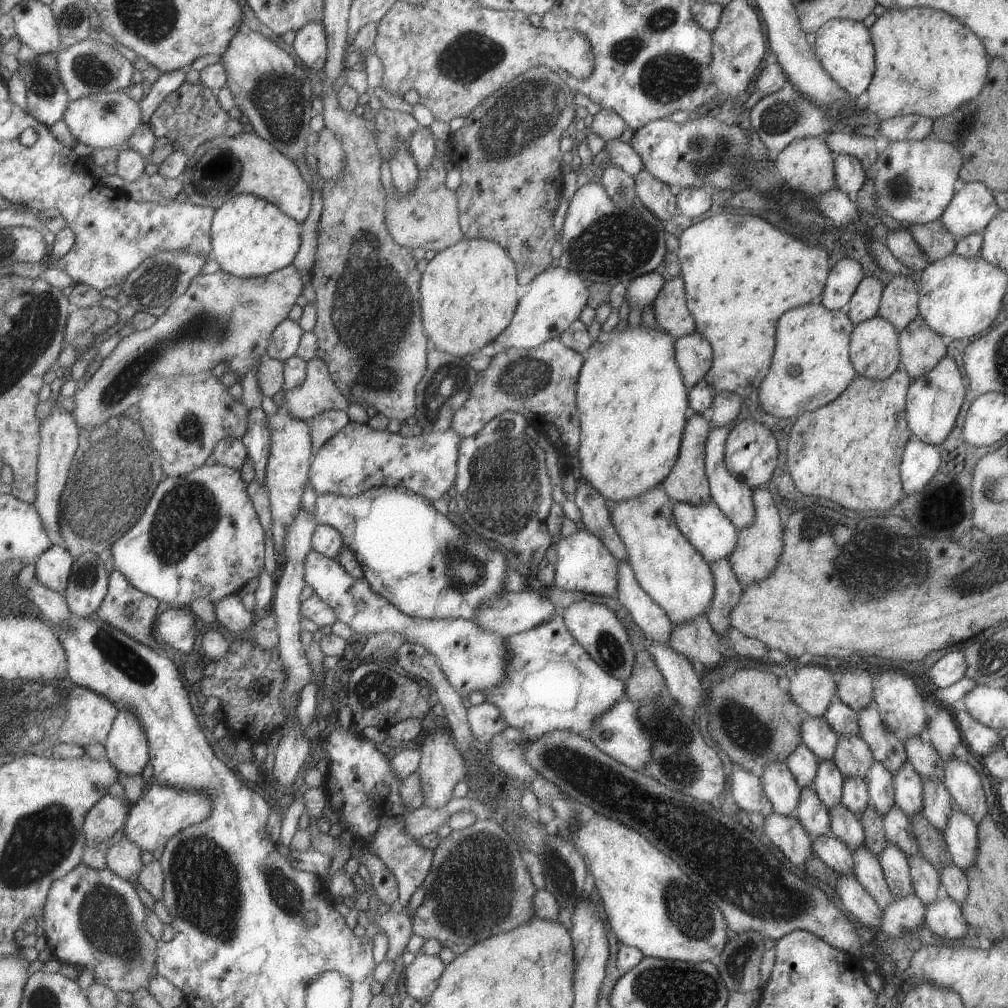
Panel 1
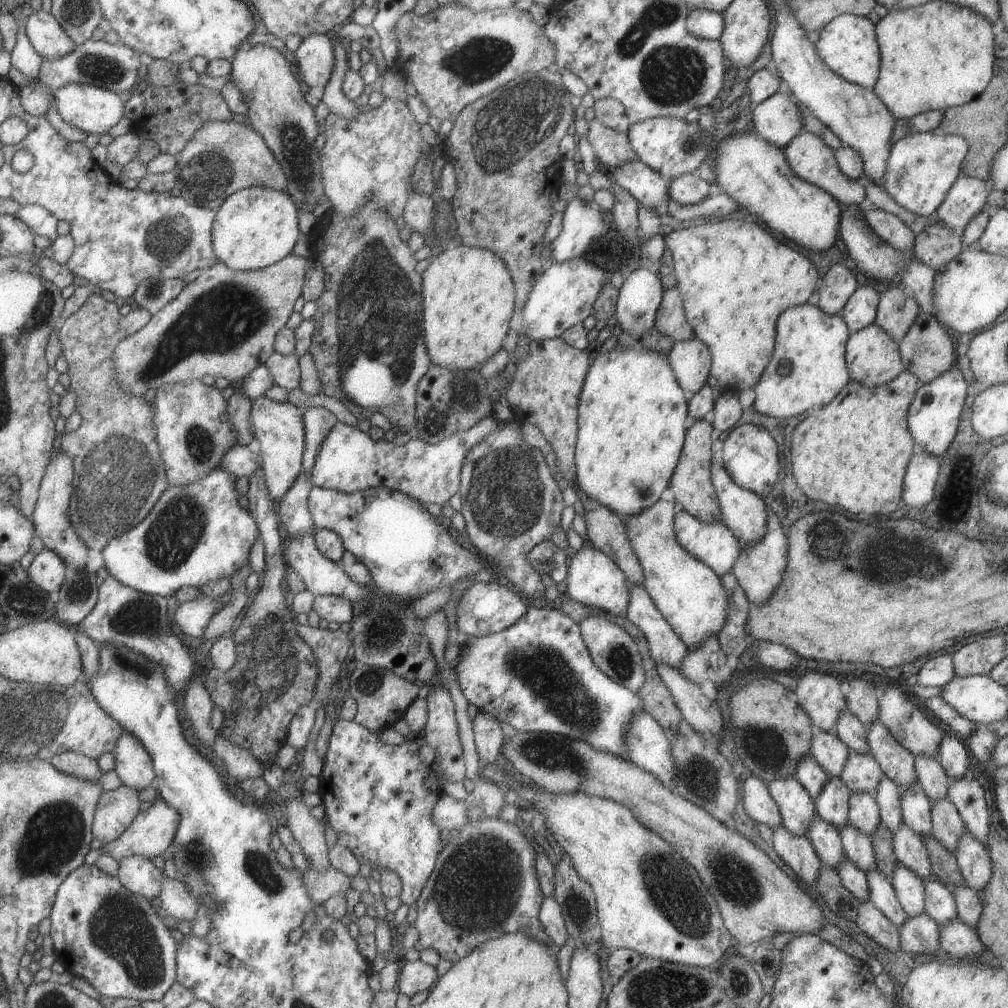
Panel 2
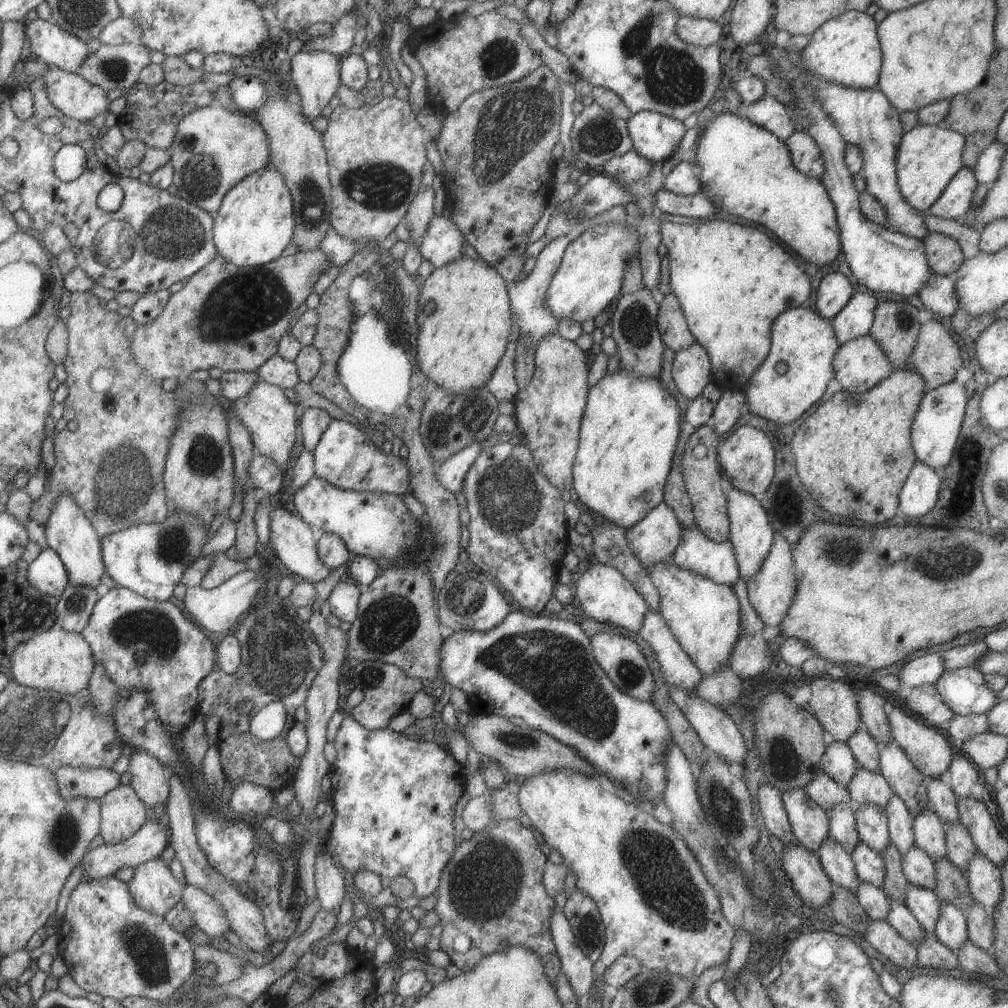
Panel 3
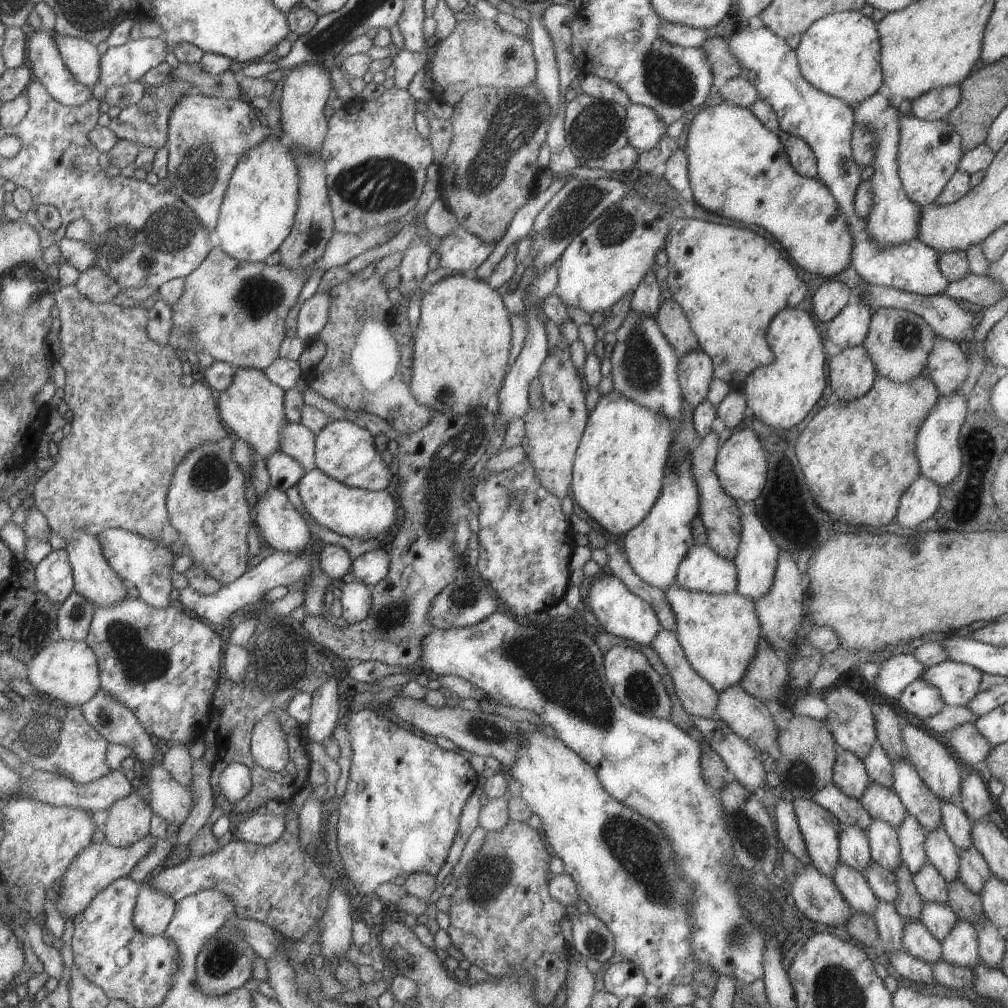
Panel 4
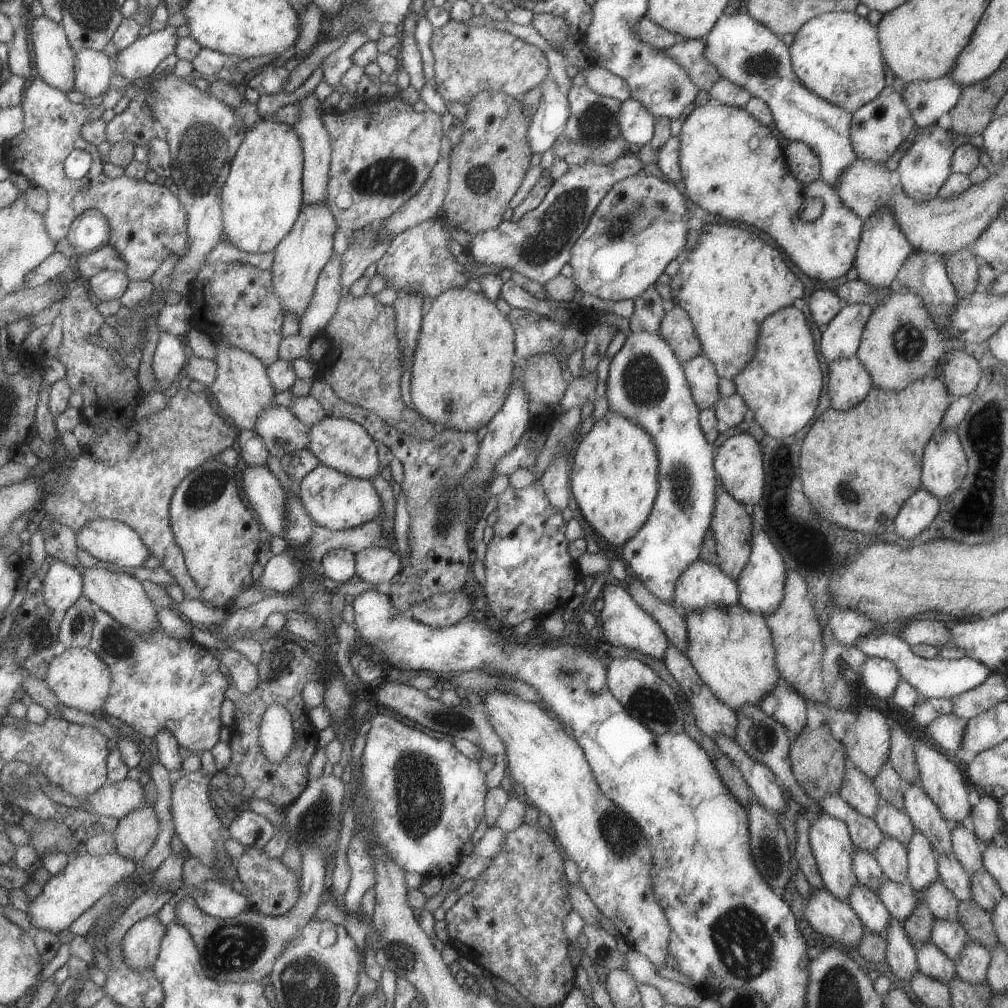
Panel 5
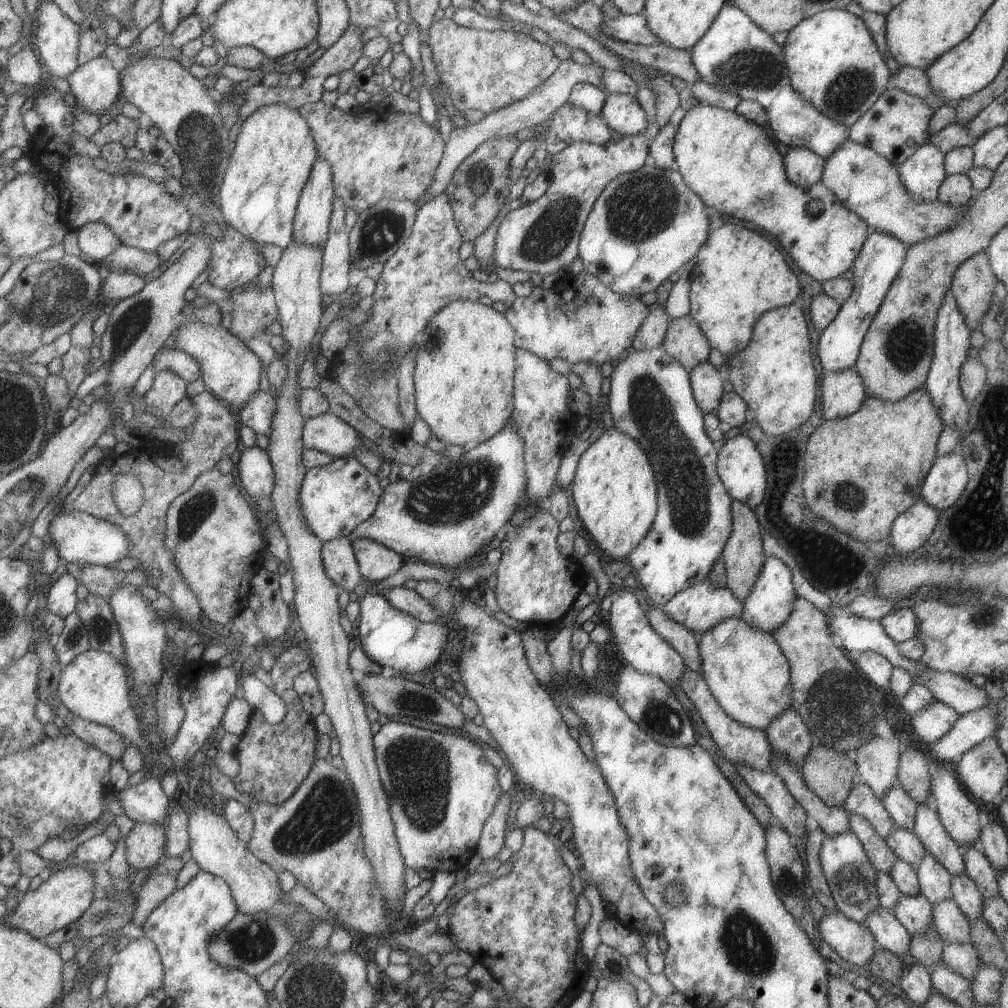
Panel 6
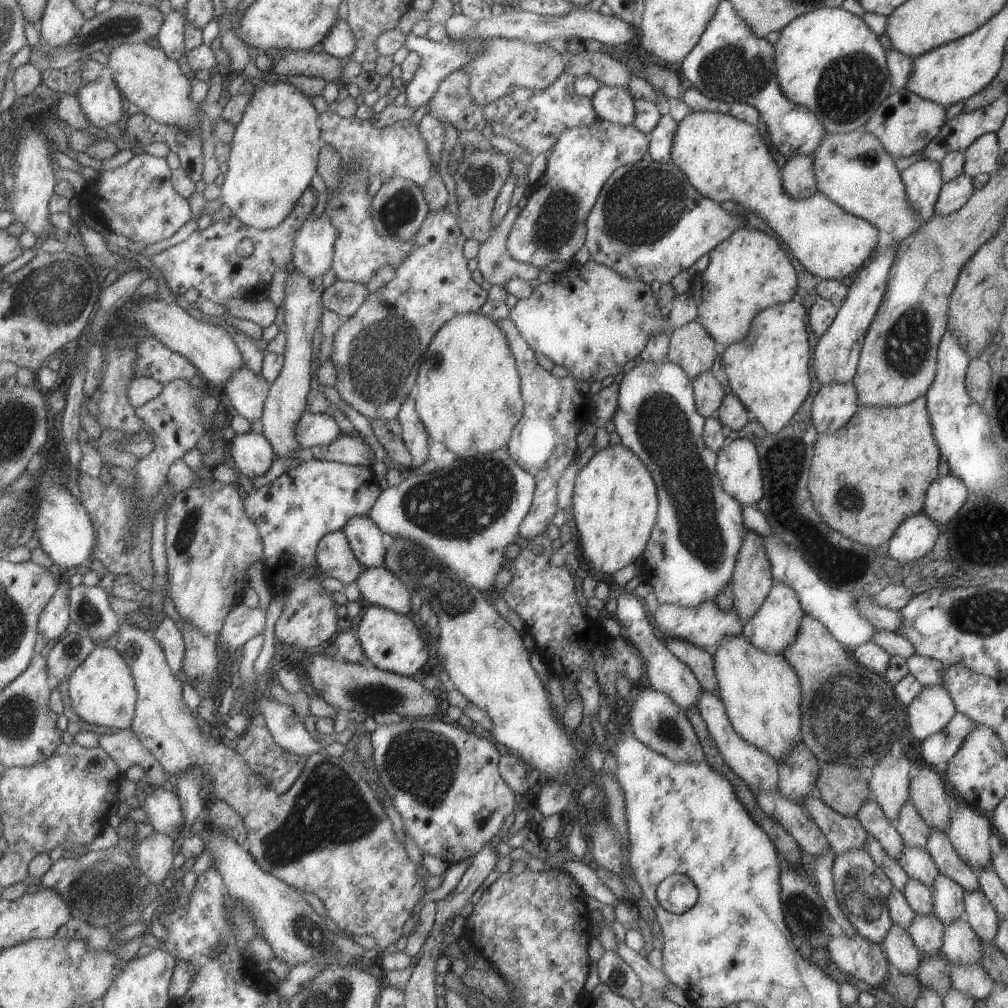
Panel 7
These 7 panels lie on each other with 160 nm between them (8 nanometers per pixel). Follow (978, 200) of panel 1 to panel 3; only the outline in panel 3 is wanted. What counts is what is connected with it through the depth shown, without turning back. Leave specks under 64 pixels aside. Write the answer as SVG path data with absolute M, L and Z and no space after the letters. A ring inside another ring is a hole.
M967 166L961 167L949 180L939 198L928 208L927 214L942 219L964 216L972 206L972 192L976 186L972 170Z

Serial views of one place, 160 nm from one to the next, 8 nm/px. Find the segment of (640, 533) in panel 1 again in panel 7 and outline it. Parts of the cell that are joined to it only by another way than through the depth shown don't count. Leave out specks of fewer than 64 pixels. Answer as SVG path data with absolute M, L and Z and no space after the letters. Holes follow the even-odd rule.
M743 635L722 637L711 655L714 673L720 688L718 697L722 700L726 715L733 730L745 742L768 754L777 763L802 742L800 731L800 686L795 671L781 655L756 649Z

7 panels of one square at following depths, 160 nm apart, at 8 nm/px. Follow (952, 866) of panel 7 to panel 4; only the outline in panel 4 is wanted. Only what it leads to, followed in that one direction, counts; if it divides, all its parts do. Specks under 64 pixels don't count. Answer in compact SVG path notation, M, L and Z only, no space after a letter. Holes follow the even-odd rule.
M905 758L893 762L892 770L892 789L899 797L904 809L926 830L927 833L934 831L941 826L940 806L941 800L937 798L925 783L917 776L915 769L911 763L904 762Z

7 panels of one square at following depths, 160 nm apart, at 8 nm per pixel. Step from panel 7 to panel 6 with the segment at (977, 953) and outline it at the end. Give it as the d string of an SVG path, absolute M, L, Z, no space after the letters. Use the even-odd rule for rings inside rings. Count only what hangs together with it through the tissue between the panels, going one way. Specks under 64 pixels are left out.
M952 898L932 904L932 917L936 931L944 943L970 942L970 922Z

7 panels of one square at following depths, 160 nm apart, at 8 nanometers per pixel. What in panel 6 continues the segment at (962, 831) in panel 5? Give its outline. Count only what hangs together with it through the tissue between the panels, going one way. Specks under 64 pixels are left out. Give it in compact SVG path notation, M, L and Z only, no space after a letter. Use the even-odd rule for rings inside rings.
M977 845L962 848L965 874L977 885L981 896L990 899L998 894L998 872L993 870Z

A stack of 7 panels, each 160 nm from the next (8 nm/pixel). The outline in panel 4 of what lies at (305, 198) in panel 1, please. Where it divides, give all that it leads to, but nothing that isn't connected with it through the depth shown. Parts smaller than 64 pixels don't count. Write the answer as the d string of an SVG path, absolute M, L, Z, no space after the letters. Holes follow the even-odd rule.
M196 91L181 95L173 105L167 121L167 136L163 147L167 150L167 180L174 195L182 199L202 223L208 234L216 230L222 198L232 170L241 155L265 138L266 127L259 120L259 112L248 100L208 97Z

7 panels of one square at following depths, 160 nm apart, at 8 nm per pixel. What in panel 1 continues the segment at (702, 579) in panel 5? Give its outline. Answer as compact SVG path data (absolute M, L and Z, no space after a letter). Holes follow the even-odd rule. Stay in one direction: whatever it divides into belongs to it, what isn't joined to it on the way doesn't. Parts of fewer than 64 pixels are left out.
M711 500L700 506L674 502L672 518L679 532L687 538L687 542L701 554L707 563L715 562L721 558L728 559L729 554L733 552L737 541L737 529Z

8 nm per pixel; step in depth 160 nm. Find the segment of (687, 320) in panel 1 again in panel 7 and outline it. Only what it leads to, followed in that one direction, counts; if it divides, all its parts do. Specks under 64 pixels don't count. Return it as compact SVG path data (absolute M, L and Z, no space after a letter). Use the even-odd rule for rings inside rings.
M699 322L673 328L669 337L666 358L680 366L690 379L710 370L719 347Z

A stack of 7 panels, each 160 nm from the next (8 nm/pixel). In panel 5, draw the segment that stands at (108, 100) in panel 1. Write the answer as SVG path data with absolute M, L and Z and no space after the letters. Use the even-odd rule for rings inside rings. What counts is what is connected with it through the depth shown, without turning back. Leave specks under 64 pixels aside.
M42 14L31 20L29 32L36 76L62 91L74 90L77 52L62 23Z

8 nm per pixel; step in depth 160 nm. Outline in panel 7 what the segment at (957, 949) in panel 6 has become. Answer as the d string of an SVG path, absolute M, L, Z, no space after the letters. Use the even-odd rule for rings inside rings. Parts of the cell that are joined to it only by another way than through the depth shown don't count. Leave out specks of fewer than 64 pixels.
M981 965L951 966L950 981L953 989L981 1002L989 996L995 982Z

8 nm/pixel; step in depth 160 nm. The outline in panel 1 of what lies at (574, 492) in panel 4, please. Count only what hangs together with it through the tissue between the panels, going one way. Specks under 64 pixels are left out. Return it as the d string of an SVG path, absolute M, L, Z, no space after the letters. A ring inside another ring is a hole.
M642 325L627 326L621 331L613 328L609 332L601 332L595 340L592 340L587 350L587 358L583 360L583 365L579 370L575 392L575 406L578 411L581 430L577 448L577 458L579 459L577 476L579 479L586 481L592 488L595 488L602 495L602 498L610 504L619 502L619 500L630 500L631 498L635 498L635 496L639 496L639 494L643 494L649 488L660 486L665 476L669 475L671 468L675 465L677 454L679 454L682 431L686 424L685 410L688 407L688 392L675 363L675 350L670 341L671 338L673 336L667 332L663 332L661 328L649 330L649 328L643 328Z

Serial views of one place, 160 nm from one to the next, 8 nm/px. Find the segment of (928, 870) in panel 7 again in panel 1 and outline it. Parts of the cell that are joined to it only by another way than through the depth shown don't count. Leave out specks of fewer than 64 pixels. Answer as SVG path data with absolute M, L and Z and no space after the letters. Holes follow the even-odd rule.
M839 735L832 762L844 778L864 779L867 768L871 766L871 750L860 736Z

